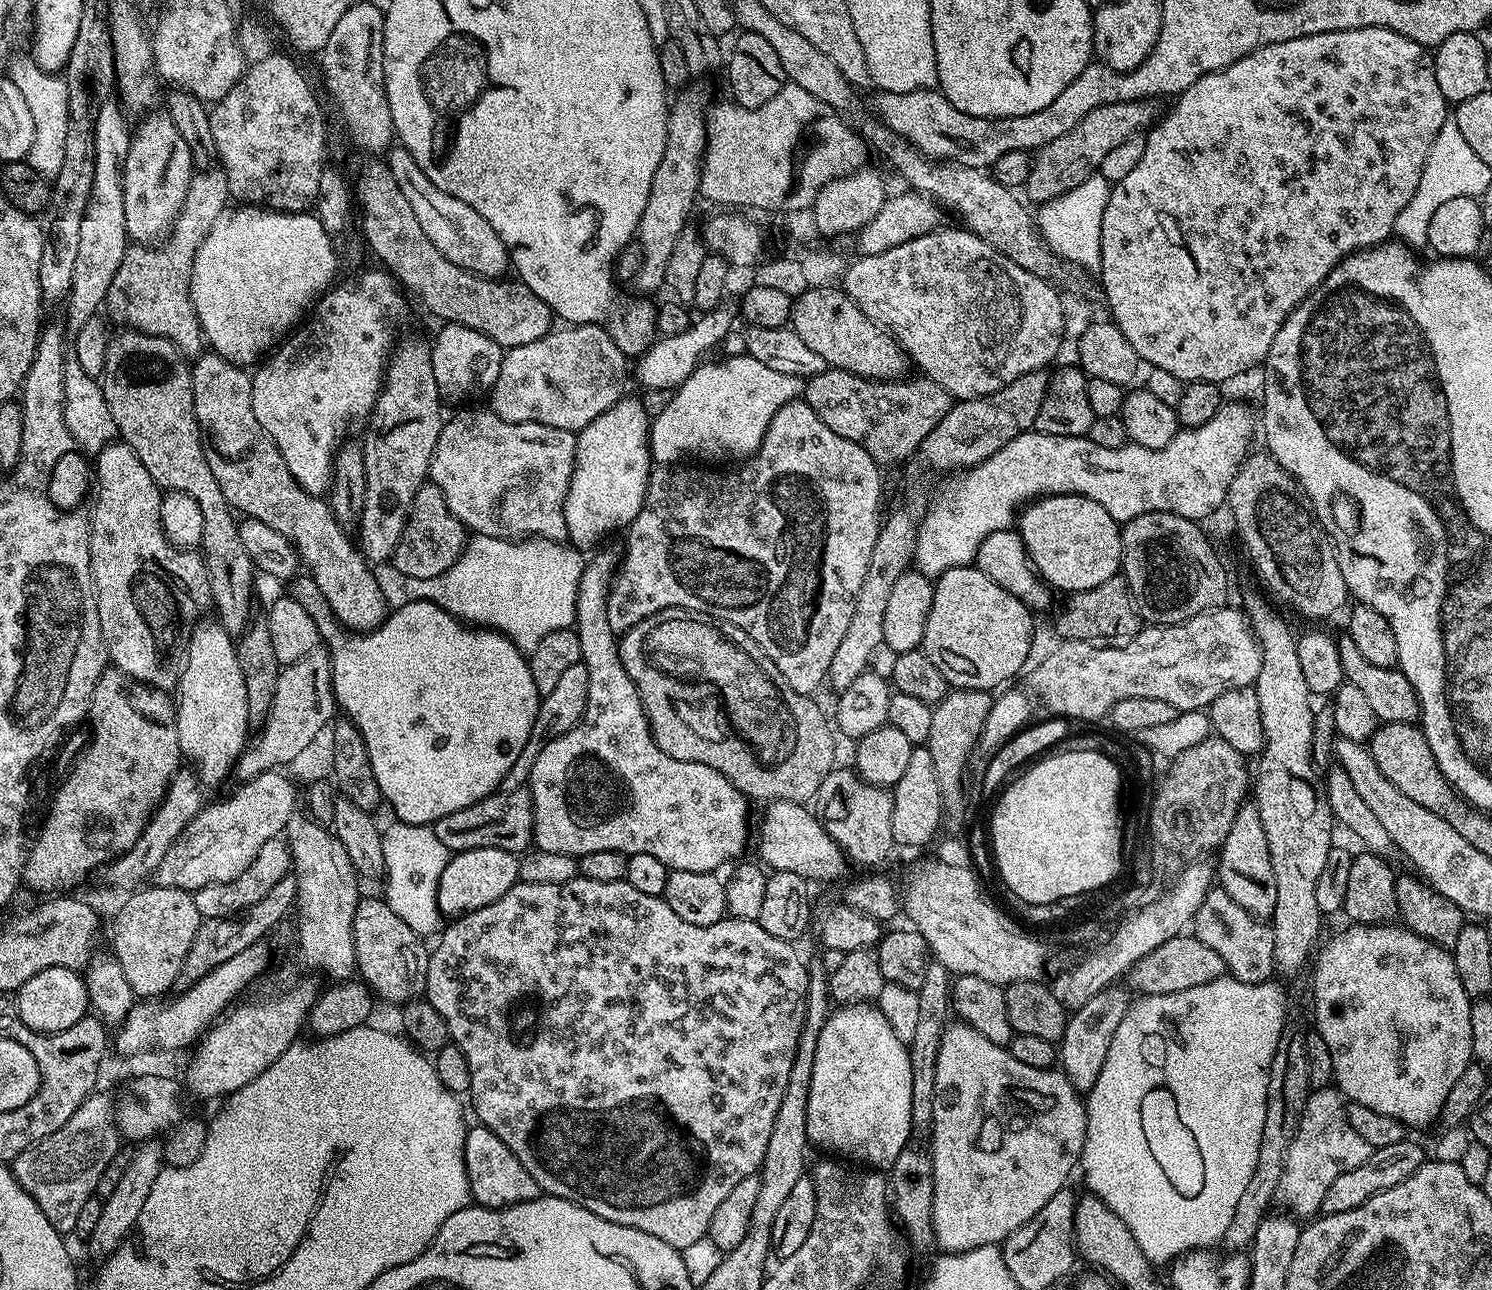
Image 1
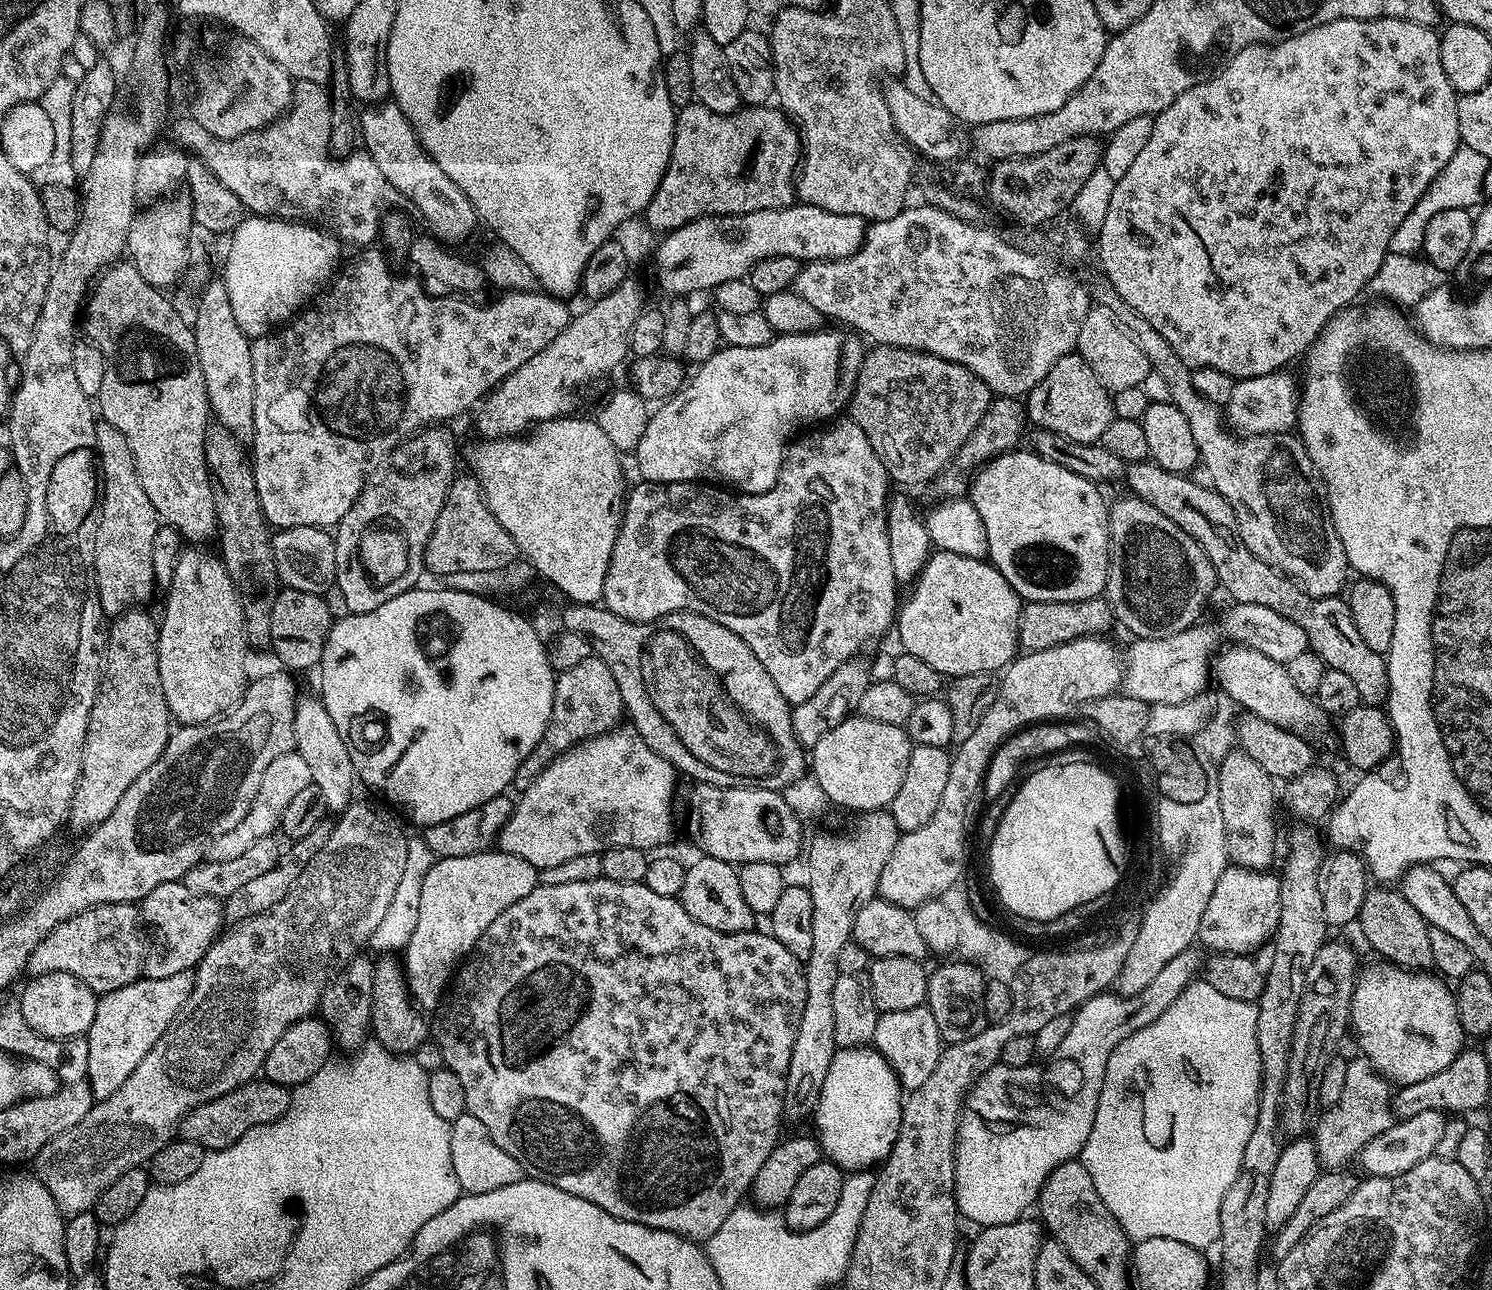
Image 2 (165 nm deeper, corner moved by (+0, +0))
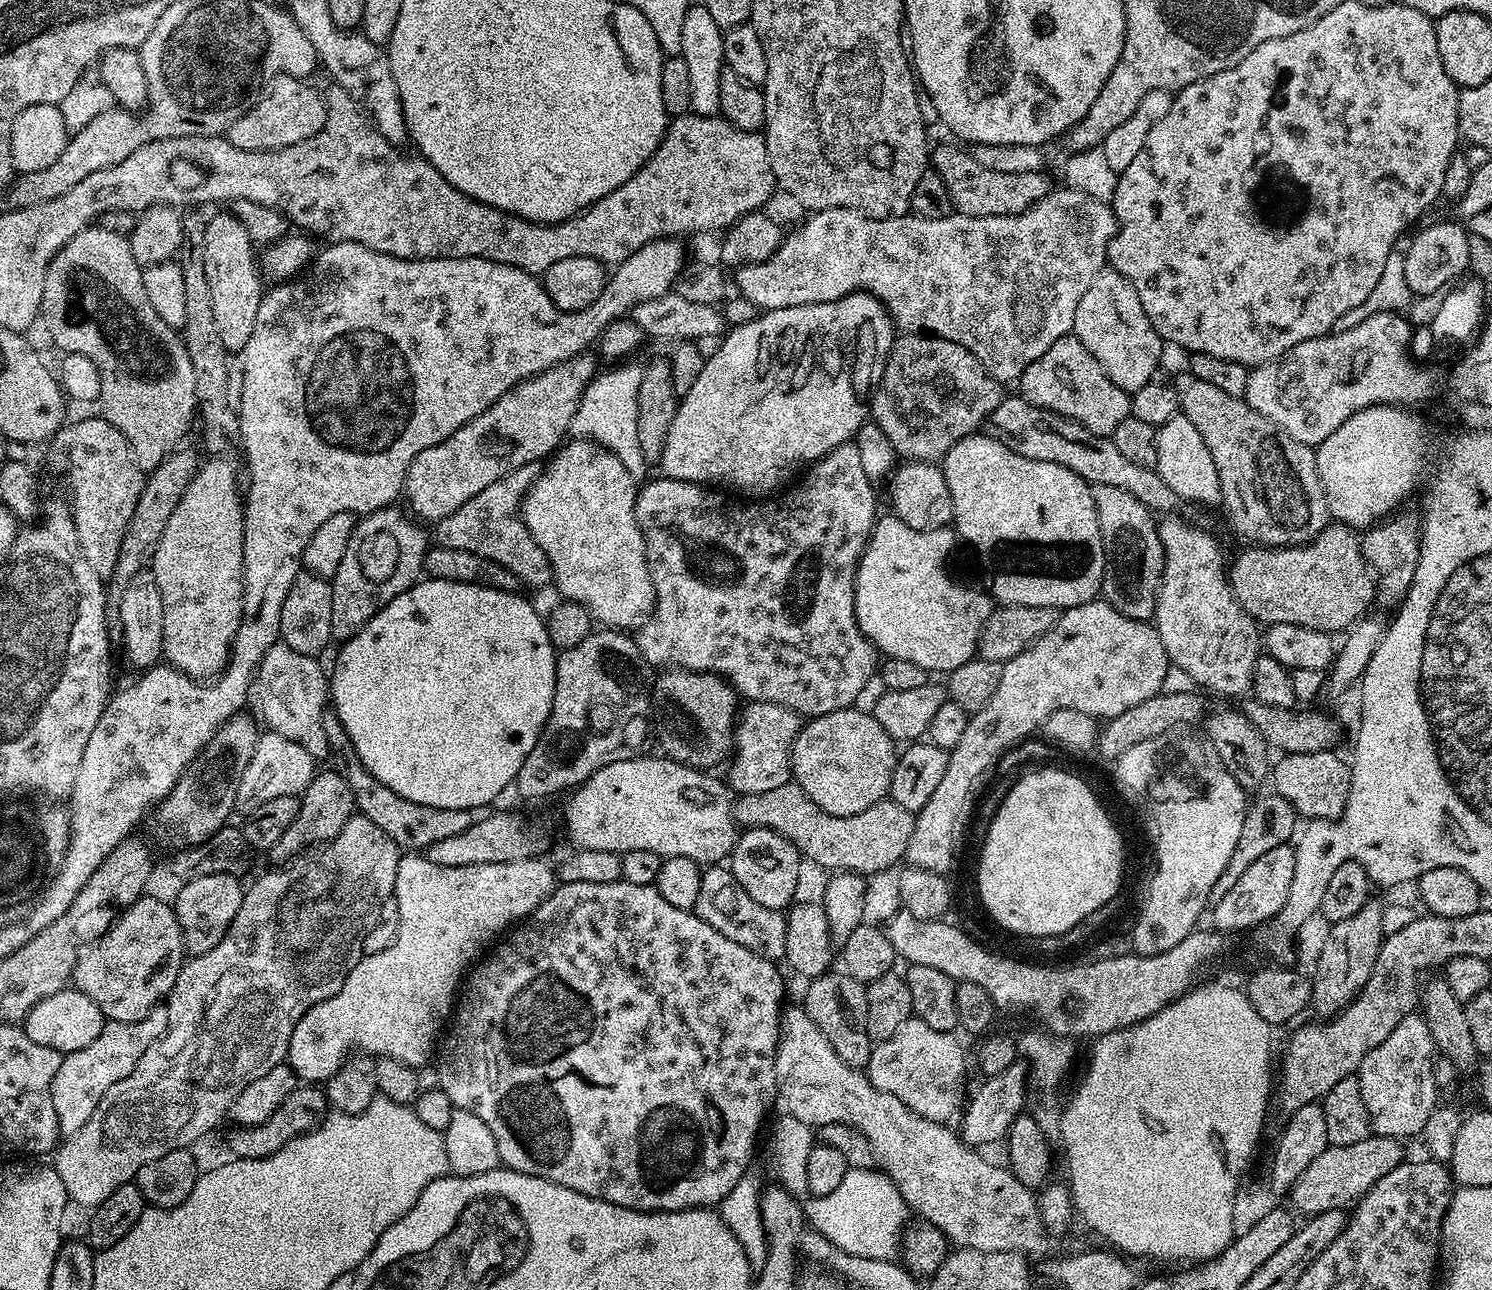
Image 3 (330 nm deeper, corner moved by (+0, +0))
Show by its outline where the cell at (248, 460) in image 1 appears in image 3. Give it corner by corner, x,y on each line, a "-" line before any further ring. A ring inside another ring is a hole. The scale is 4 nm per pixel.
228,210
207,217
204,245
206,282
210,285
210,299
214,305
214,318
218,334
222,337
222,346
226,346
229,353
243,353
246,342
250,342
250,334
254,334
254,318
258,318
258,306
266,291
258,263
257,245
252,243
246,226
242,226
240,219

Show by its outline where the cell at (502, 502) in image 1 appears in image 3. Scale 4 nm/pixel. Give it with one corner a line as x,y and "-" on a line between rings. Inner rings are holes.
572,438
543,465
539,478
520,505
524,524
550,562
554,588
561,592
559,595
586,606
593,621
601,620
604,623
601,625
612,630
635,629
656,603
656,587
652,585
646,546
636,517
637,491
637,477
626,470
610,449
592,439

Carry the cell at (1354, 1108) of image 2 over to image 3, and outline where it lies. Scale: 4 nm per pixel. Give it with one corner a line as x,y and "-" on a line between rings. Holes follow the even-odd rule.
1420,1014
1402,1018
1402,1022
1390,1030
1390,1038
1366,1054
1360,1064
1358,1079
1362,1086
1362,1102
1366,1102
1375,1135
1405,1138
1419,1137
1423,1133
1426,1118
1430,1118
1438,1106
1438,1089
1434,1082
1437,1056
1430,1026

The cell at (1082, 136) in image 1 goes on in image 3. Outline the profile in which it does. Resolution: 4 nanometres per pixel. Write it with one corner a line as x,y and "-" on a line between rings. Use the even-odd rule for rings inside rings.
959,143
940,144
931,149
930,168
937,172
945,183
948,199
957,213
966,216
1009,216
1025,212
1034,206
1050,191
1050,184
1043,171
1026,174
1001,174
999,170
990,170
982,166
972,156
967,147

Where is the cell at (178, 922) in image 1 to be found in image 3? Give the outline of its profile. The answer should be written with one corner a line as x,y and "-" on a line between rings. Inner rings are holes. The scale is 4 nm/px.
206,874
206,878
185,880
179,885
180,893
176,896
176,920
182,944
192,956
205,956
226,934
230,922
244,901
245,885
241,877
230,874

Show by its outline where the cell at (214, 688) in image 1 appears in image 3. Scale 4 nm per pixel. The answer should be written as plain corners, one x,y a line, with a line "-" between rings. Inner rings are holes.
208,458
199,465
163,531
150,565
162,594
163,659
201,682
219,676
228,665
232,643
244,617
244,501
241,485
236,485
236,472
228,462
224,458

